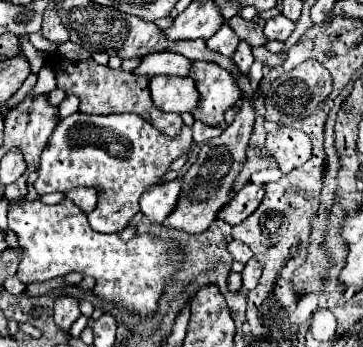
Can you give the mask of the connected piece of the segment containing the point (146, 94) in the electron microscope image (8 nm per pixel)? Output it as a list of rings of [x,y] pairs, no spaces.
[[[50,57],[48,63],[56,71],[56,81],[58,87],[66,89],[68,95],[74,93],[80,97],[80,111],[90,113],[90,115],[112,115],[112,113],[136,113],[150,121],[158,131],[162,131],[168,137],[176,137],[182,131],[182,117],[174,113],[162,113],[158,107],[154,107],[152,97],[150,97],[150,77],[138,75],[132,71],[124,69],[110,69],[108,65],[100,65],[94,59],[88,61],[78,61],[70,63],[68,59],[62,57]]]

